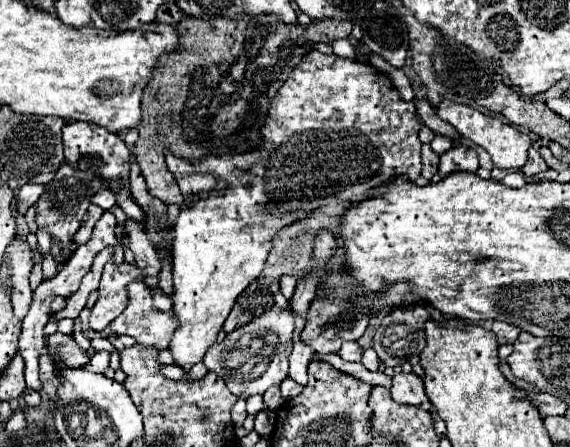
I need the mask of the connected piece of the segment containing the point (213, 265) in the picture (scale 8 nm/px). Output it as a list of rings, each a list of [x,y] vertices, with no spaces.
[[[311,50],[273,98],[261,130],[263,146],[259,146],[259,150],[253,150],[251,154],[205,158],[197,164],[189,164],[167,152],[167,166],[185,198],[189,200],[191,194],[199,196],[195,204],[181,208],[173,228],[171,314],[177,318],[179,326],[169,340],[169,352],[175,364],[189,372],[203,360],[209,346],[217,340],[237,296],[261,274],[271,250],[271,236],[279,228],[305,218],[319,206],[341,204],[347,200],[355,202],[371,188],[395,176],[415,182],[423,168],[421,142],[417,138],[419,128],[421,120],[417,118],[415,104],[401,100],[385,74],[357,60],[339,58],[335,54],[325,56],[319,50]]]

